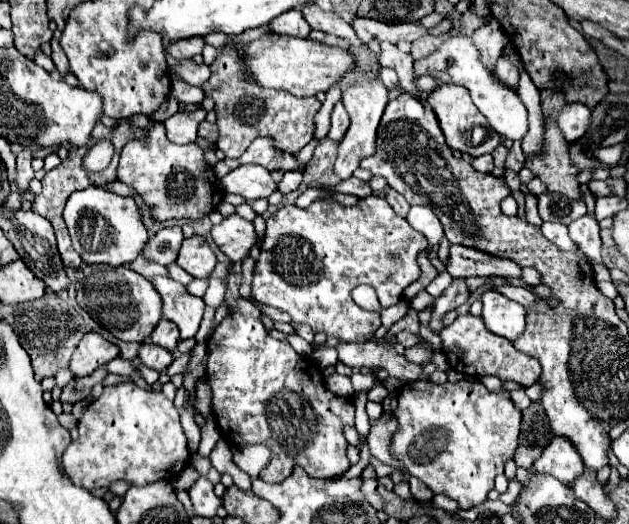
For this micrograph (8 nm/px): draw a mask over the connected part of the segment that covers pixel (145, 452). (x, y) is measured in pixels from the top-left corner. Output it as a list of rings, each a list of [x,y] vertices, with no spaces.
[[[119,382],[113,386],[105,386],[103,394],[91,402],[81,416],[79,438],[71,442],[63,454],[63,468],[73,484],[95,490],[107,488],[115,480],[125,480],[129,486],[147,486],[157,480],[175,480],[189,464],[189,448],[183,426],[179,422],[179,412],[171,400],[167,400],[161,392],[151,392],[135,386],[133,382]]]

